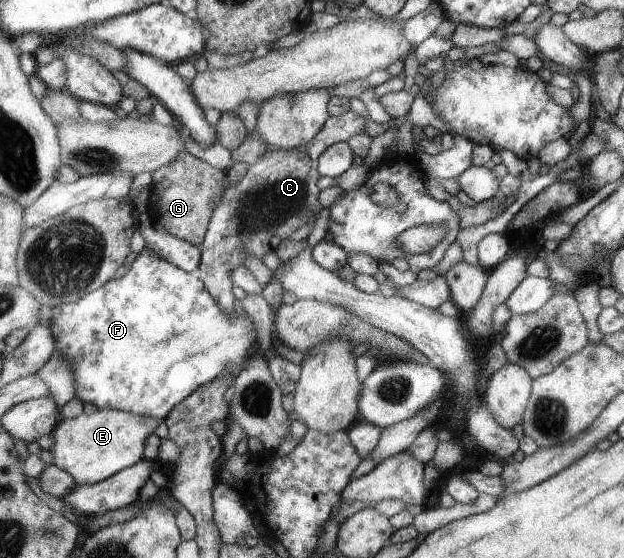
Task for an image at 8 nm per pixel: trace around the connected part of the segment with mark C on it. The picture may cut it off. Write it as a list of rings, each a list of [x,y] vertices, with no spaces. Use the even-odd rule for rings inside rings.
[[[351,110],[341,116],[331,115],[312,143],[268,152],[249,168],[240,183],[224,194],[211,217],[207,236],[199,246],[201,262],[196,275],[204,281],[212,297],[228,314],[234,312],[237,303],[232,291],[232,269],[246,265],[250,256],[262,259],[268,251],[275,252],[286,239],[308,239],[314,226],[309,215],[320,207],[319,157],[334,144],[346,142],[358,133],[366,134],[366,119],[368,117],[360,117]]]

